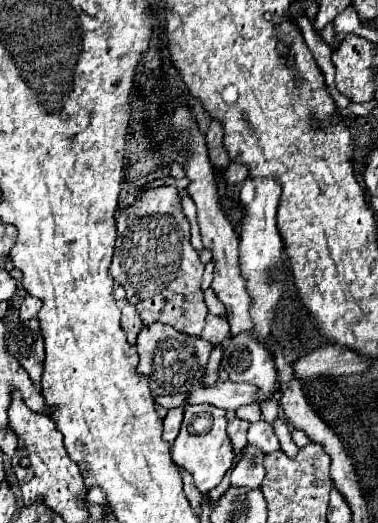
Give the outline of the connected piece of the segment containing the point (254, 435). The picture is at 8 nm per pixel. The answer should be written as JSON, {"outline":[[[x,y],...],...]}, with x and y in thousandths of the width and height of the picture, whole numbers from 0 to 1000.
{"outline":[[[685,803],[675,811],[664,811],[659,818],[659,830],[653,830],[653,841],[659,849],[669,853],[685,853],[696,864],[717,868],[728,860],[738,860],[738,837],[728,834],[728,822],[717,811],[706,811],[701,803]]]}

